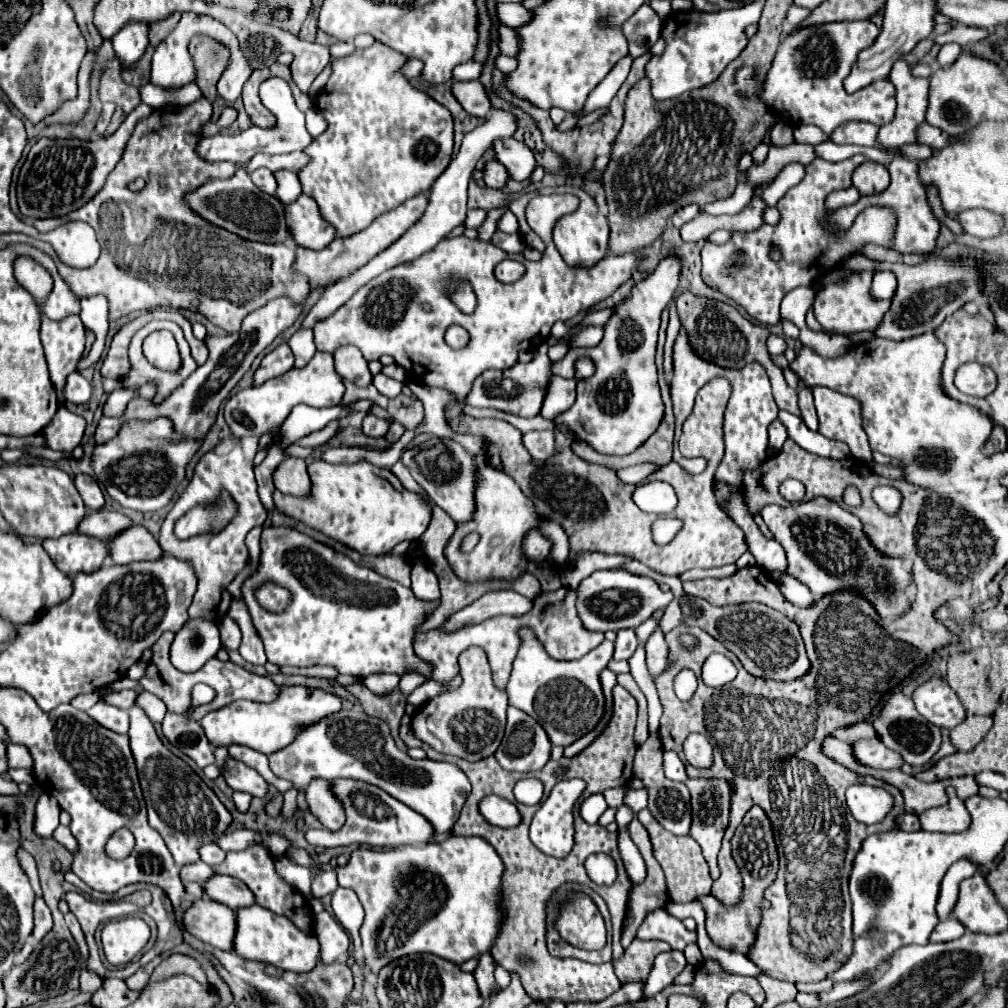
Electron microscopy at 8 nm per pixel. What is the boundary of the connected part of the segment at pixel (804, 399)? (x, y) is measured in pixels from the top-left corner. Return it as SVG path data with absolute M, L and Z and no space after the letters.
M802 387L798 391L798 405L802 411L802 421L808 425L808 429L816 431L818 429L818 417L816 417L816 409L812 403L812 391L808 387Z

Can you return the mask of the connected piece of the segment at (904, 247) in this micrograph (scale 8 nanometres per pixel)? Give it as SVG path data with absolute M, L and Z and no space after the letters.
M896 157L890 165L888 165L888 173L890 173L890 187L874 197L860 197L858 203L844 207L840 211L828 213L828 221L830 221L830 229L838 231L838 229L850 229L856 215L862 213L866 207L870 205L878 205L878 207L895 207L897 216L897 228L894 239L893 250L902 254L912 253L932 253L936 247L936 239L940 235L940 223L934 217L928 199L926 199L926 191L920 187L920 181L916 179L916 161L912 159L902 159Z

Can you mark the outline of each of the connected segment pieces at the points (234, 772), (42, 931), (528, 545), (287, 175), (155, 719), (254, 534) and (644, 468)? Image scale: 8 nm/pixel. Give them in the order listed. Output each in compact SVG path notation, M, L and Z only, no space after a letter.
M228 757L220 773L234 791L248 791L254 797L266 797L266 781L262 779L262 775L242 761Z
M36 897L34 901L34 937L40 941L48 931L52 929L52 913L42 897Z
M534 527L532 531L528 531L528 535L524 535L524 555L536 563L544 561L550 553L550 545L548 539L544 539L544 535L540 535L540 531Z
M280 171L280 175L276 175L276 181L278 181L278 189L276 189L276 197L288 205L292 201L296 201L302 193L302 187L300 187L300 181L298 181L298 175L296 173L290 173L290 171Z
M144 691L144 693L140 693L140 695L138 695L136 705L138 705L140 709L144 709L144 713L148 715L150 721L152 721L156 727L162 723L166 715L166 705L164 705L164 701L162 701L162 699L158 701L158 697L156 697L156 695L152 695L152 693Z
M254 527L248 535L246 535L246 547L250 551L250 563L248 567L244 567L244 571L240 571L240 575L236 575L236 579L232 581L232 587L228 587L228 591L232 591L234 599L242 599L242 583L252 575L256 573L258 565L260 565L260 531L262 527Z
M640 463L640 465L624 467L624 469L618 471L618 475L620 475L620 479L622 479L624 483L634 483L634 485L638 485L638 483L642 483L650 473L654 473L654 467L652 467L652 465L654 465L654 463Z

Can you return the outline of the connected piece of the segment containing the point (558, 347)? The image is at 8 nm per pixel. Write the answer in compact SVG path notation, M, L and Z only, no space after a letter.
M560 339L558 343L554 343L554 345L548 349L548 357L550 357L552 361L558 361L558 359L562 359L562 357L568 353L568 349L570 349L568 341L566 341L566 339Z

